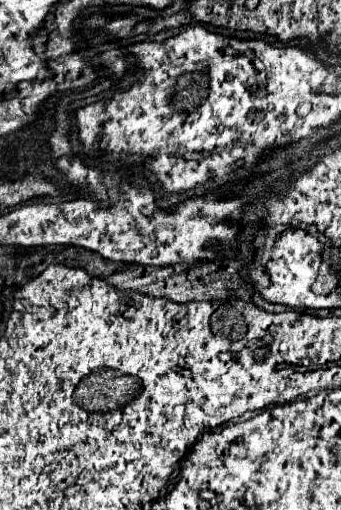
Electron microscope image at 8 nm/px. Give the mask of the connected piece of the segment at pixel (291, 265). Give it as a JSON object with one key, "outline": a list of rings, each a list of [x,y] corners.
{"outline":[[[303,229],[285,231],[277,241],[273,259],[267,263],[271,287],[263,289],[261,295],[271,303],[281,303],[289,307],[309,307],[309,289],[315,283],[319,265],[321,265],[321,243],[317,241],[317,237],[305,233]]]}

